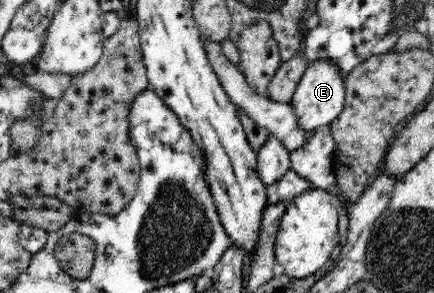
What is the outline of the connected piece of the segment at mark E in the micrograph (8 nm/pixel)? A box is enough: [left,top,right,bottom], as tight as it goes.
[291,57,346,135]

